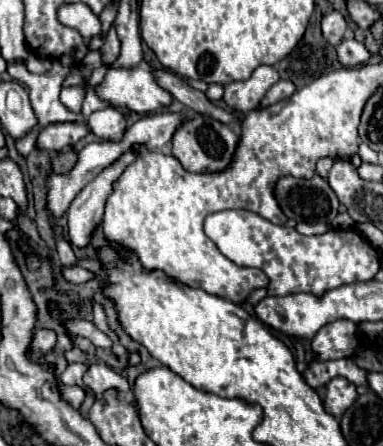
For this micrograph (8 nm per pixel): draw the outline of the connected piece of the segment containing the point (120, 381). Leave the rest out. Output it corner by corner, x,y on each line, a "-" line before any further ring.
90,364
88,372
84,374
84,384
90,386
96,392
96,396
102,396
102,392
108,388
116,388
122,398
130,394
128,382
106,364

